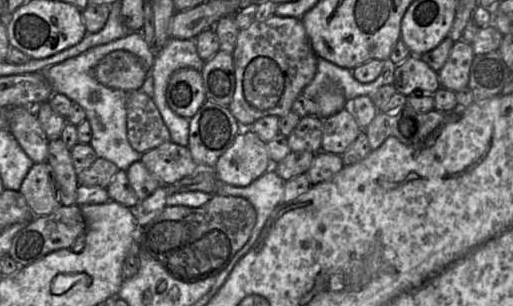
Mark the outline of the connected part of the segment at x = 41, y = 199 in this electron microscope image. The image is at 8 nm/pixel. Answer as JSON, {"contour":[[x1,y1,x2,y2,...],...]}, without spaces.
{"contour":[[34,163,25,176,19,192,34,216,46,216,62,206,56,196,54,172,46,163]]}

